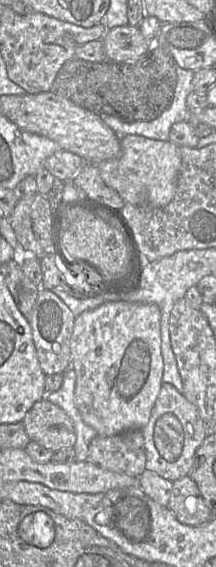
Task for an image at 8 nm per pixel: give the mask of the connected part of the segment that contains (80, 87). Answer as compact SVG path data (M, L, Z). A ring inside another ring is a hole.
M159 45L131 62L89 62L78 58L67 61L57 73L49 92L98 116L111 115L125 123L150 122L166 111L177 84L176 61Z

